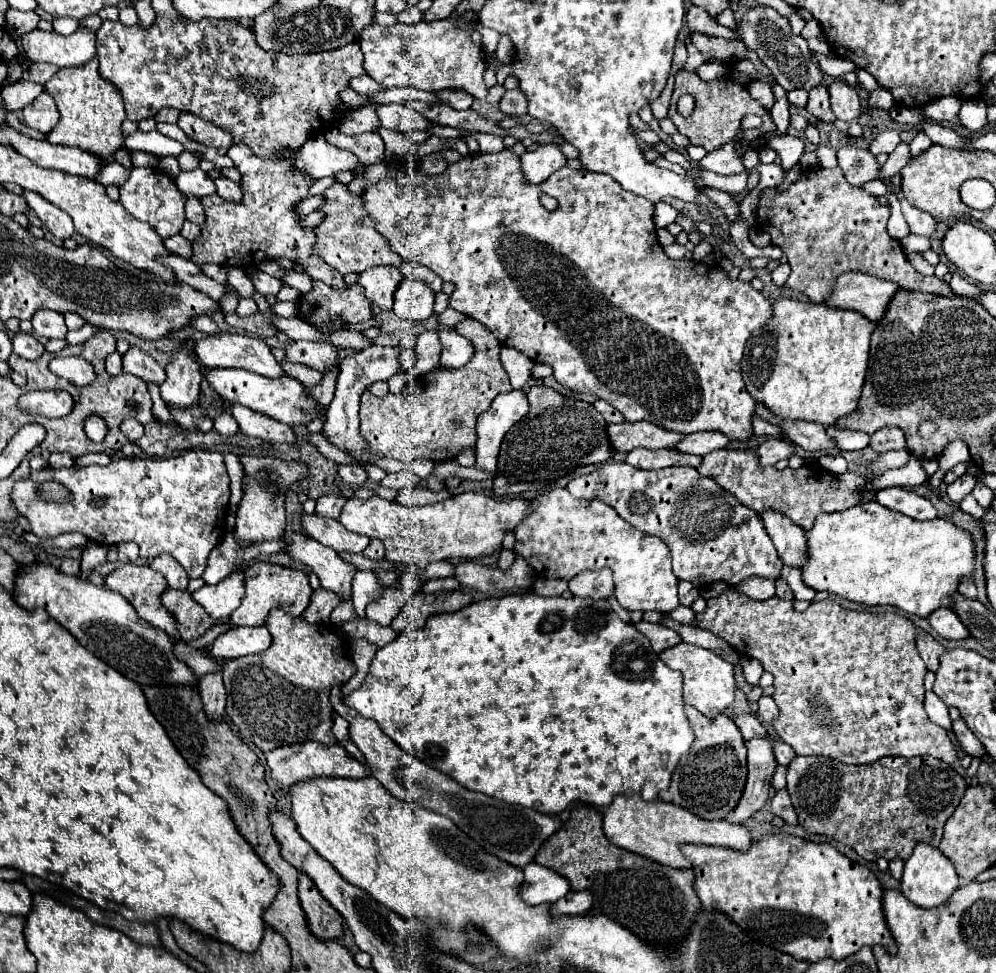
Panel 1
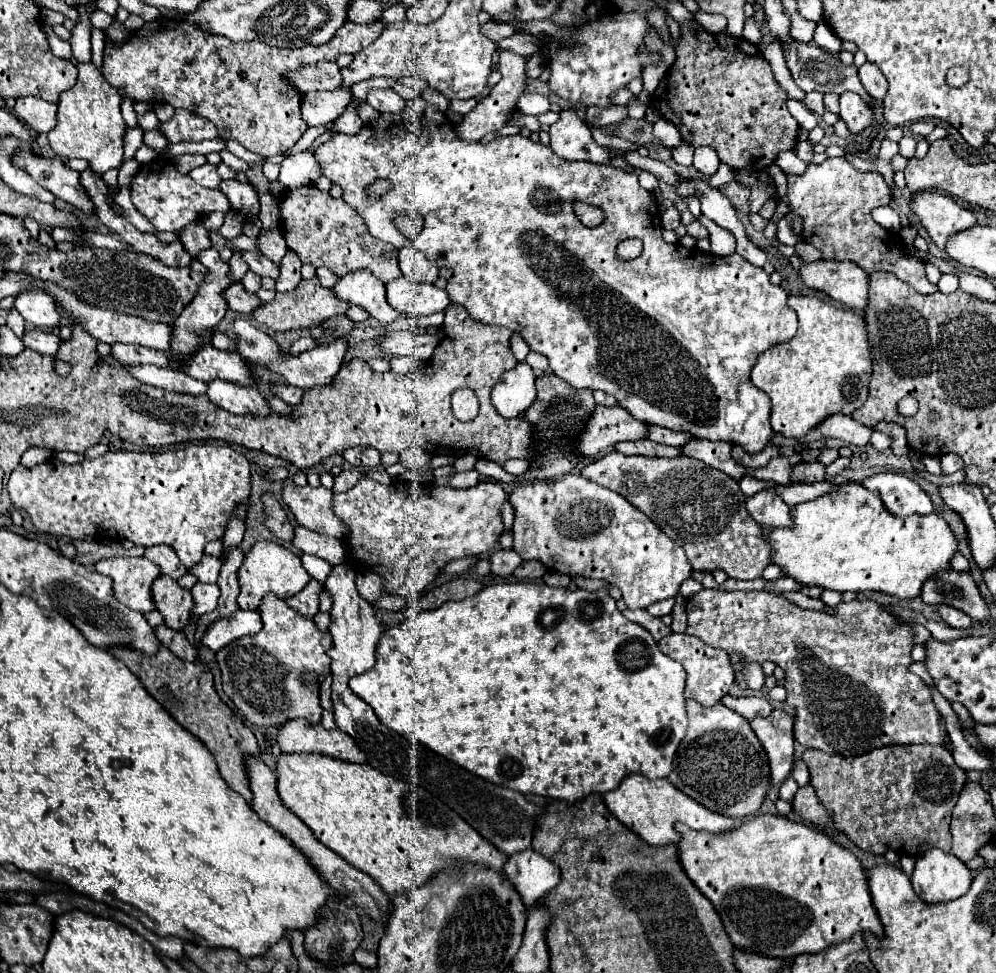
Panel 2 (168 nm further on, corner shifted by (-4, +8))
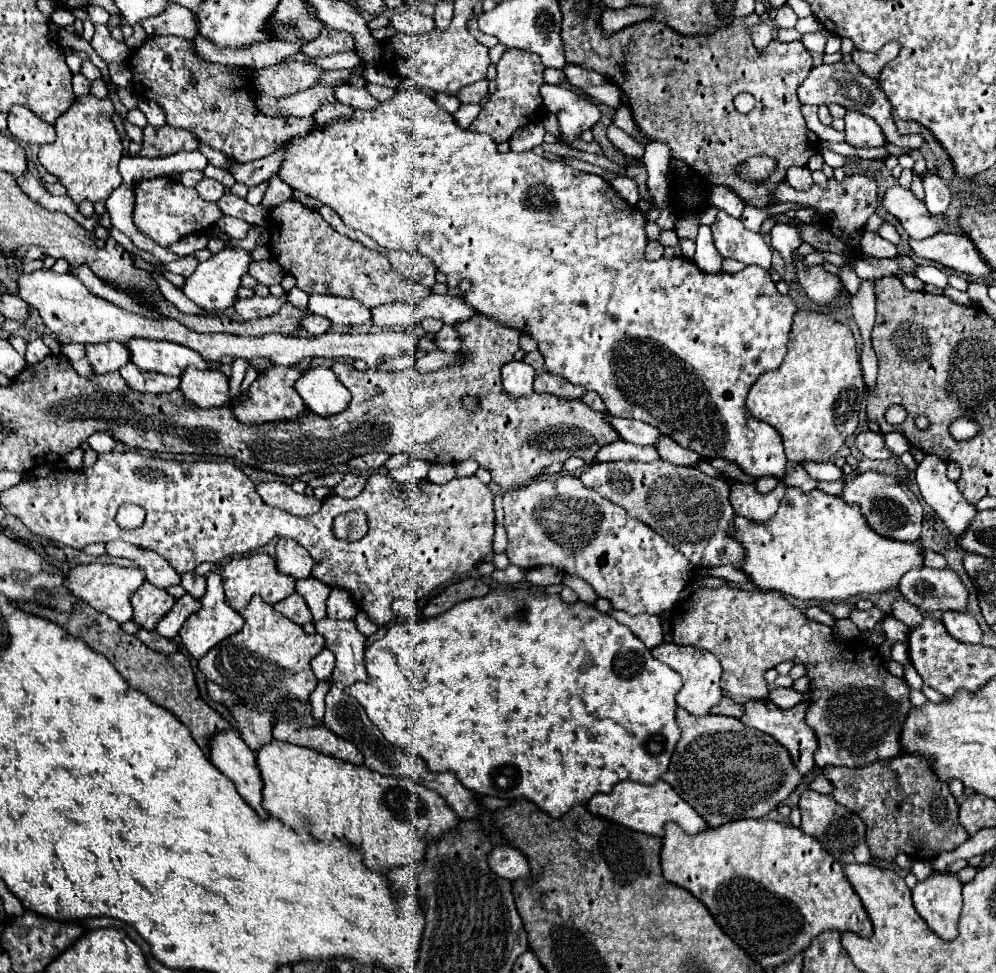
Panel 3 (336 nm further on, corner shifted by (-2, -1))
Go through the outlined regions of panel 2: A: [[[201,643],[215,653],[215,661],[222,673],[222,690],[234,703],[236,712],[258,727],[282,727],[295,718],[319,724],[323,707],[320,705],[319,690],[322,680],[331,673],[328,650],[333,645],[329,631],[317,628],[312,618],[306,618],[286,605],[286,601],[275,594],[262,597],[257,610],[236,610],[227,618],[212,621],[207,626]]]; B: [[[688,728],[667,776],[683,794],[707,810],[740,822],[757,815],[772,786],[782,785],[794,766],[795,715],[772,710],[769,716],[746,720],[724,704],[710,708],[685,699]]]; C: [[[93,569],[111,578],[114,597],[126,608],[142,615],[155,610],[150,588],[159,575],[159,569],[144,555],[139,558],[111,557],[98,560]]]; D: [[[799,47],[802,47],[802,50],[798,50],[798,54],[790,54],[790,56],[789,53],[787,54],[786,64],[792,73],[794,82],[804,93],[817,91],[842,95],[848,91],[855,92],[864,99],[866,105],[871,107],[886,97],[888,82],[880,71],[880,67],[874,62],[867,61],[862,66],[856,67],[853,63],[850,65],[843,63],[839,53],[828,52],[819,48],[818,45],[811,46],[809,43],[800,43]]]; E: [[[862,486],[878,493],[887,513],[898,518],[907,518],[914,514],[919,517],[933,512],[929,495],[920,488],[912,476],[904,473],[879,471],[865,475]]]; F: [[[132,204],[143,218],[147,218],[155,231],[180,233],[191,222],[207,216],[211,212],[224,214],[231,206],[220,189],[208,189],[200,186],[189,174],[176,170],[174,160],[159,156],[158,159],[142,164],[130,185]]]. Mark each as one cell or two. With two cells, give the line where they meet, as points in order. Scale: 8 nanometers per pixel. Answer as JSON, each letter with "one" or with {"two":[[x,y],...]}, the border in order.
{"A":{"two":[[257,610],[261,627],[254,633],[232,639],[215,653]]},"B":{"two":[[750,721],[749,725],[769,761],[770,783],[772,785]]},"C":"one","D":{"two":[[859,67],[858,77],[861,83],[877,100]]},"E":"one","F":"one"}

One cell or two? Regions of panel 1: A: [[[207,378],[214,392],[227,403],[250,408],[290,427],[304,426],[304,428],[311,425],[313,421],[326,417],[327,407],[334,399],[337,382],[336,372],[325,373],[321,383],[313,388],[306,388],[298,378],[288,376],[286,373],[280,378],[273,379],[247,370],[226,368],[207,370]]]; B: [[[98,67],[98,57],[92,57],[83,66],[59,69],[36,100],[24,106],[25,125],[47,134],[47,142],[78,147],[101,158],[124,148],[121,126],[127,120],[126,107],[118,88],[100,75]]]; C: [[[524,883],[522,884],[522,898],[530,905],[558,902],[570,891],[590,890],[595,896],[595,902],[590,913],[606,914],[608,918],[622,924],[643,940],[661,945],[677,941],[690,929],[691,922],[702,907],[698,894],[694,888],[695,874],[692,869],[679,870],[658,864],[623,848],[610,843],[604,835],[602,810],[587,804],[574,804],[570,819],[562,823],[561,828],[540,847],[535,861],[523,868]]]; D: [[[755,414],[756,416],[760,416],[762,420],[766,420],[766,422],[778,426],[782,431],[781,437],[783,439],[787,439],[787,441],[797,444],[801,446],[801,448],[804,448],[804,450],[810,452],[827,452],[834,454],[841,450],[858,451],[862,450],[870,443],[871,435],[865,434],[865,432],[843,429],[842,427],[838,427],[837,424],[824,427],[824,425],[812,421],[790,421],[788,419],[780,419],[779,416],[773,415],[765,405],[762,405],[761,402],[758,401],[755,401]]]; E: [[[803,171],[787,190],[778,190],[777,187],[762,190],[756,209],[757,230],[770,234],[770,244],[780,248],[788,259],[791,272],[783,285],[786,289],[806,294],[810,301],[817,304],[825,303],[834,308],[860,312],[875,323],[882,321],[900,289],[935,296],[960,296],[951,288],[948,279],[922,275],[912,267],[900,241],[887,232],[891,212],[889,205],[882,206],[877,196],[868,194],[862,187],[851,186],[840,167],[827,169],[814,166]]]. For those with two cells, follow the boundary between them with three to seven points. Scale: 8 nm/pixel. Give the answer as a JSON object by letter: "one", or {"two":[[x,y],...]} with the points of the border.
{"A":{"two":[[307,388],[319,402],[327,406]]},"B":{"two":[[44,89],[55,102],[59,115],[59,120],[47,135]]},"C":{"two":[[535,861],[546,868],[557,871],[567,880],[571,890]]},"D":{"two":[[825,427],[824,433],[836,451]]},"E":{"two":[[900,288],[893,281],[862,271],[846,271],[837,278],[825,302]]}}

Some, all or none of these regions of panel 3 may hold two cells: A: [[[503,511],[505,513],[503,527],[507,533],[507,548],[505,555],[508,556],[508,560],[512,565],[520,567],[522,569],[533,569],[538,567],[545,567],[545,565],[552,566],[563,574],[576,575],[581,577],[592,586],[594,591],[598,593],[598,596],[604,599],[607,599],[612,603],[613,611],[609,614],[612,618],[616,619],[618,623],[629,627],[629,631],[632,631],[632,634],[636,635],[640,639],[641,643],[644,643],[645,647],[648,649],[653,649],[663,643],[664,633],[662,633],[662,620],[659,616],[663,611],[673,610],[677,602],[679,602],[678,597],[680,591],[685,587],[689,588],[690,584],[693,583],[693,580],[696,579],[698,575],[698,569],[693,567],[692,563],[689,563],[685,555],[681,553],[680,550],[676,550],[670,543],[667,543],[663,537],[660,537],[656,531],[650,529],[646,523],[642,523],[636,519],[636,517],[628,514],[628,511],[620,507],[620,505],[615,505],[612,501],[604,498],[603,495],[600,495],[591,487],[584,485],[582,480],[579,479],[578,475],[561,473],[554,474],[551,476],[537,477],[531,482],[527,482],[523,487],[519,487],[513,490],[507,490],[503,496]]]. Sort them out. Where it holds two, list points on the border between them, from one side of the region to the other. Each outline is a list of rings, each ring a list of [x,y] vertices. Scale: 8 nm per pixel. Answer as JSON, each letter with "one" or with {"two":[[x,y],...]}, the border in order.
{"A":{"two":[[614,610],[623,610],[628,615],[648,612],[658,616]]}}

